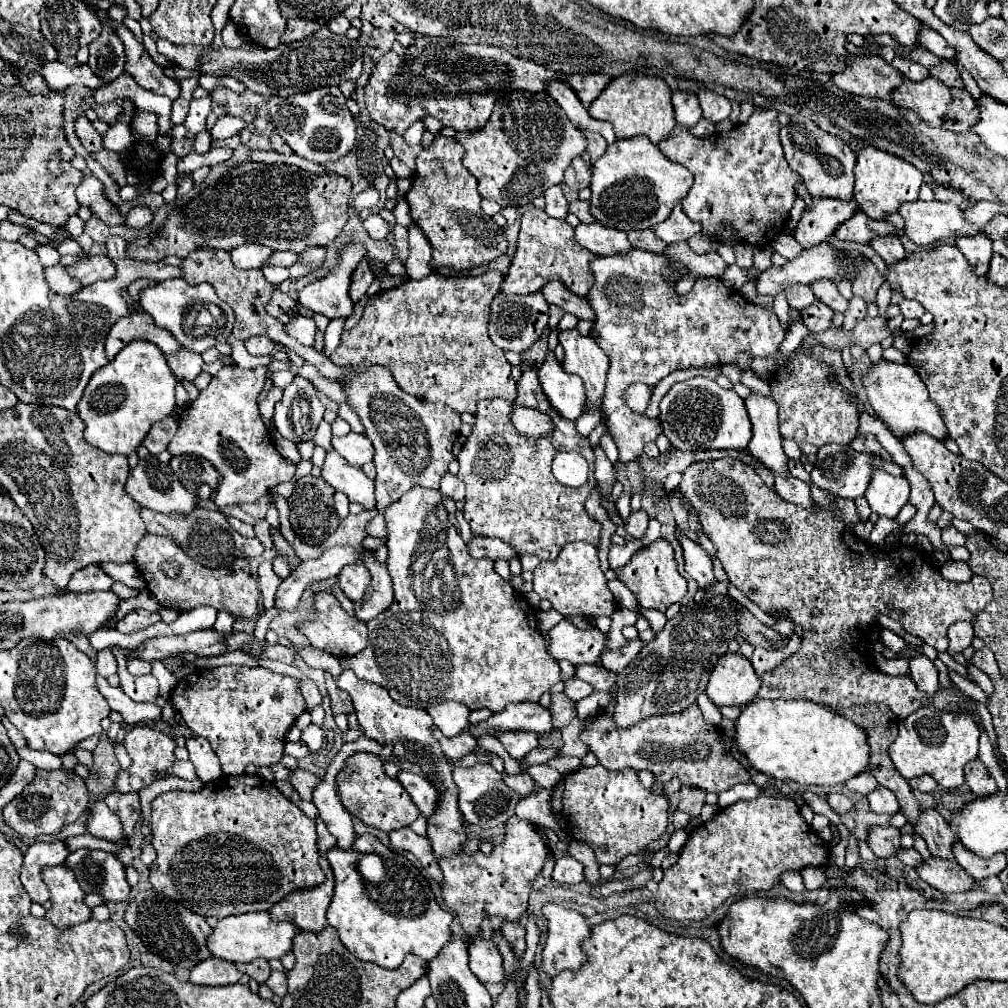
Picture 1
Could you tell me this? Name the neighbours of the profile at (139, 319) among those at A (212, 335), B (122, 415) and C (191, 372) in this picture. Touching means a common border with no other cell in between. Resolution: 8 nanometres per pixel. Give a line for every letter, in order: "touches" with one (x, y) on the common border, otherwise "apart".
A: touches (164, 328)
B: touches (142, 340)
C: touches (173, 352)

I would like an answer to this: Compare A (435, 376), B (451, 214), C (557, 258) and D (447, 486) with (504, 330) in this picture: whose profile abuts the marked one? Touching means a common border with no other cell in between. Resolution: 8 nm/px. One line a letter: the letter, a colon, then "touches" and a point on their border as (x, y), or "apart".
A: touches (488, 323)
B: apart
C: touches (520, 294)
D: apart

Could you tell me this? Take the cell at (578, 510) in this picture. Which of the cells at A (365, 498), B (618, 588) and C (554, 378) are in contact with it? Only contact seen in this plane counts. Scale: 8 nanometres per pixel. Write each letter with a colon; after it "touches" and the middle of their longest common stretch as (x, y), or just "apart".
A: apart
B: apart
C: touches (549, 400)

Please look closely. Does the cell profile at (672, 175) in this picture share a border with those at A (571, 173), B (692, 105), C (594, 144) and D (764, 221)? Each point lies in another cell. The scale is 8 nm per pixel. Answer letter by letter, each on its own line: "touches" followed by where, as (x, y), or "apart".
A: touches (590, 177)
B: apart
C: touches (602, 155)
D: touches (680, 164)

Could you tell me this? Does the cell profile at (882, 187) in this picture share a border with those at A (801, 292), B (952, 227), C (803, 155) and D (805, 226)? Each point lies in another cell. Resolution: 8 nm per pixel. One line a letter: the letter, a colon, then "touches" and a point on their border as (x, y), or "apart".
A: apart
B: touches (906, 202)
C: touches (854, 174)
D: touches (855, 202)

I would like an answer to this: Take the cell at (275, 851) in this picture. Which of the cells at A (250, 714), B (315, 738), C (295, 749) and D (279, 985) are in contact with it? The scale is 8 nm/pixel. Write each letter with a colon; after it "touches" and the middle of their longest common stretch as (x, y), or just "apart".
A: touches (233, 776)
B: apart
C: apart
D: apart

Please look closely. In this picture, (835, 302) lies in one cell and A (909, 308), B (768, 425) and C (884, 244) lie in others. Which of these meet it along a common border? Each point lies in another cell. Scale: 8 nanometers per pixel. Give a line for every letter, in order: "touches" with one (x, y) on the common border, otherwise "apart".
A: apart
B: apart
C: apart

